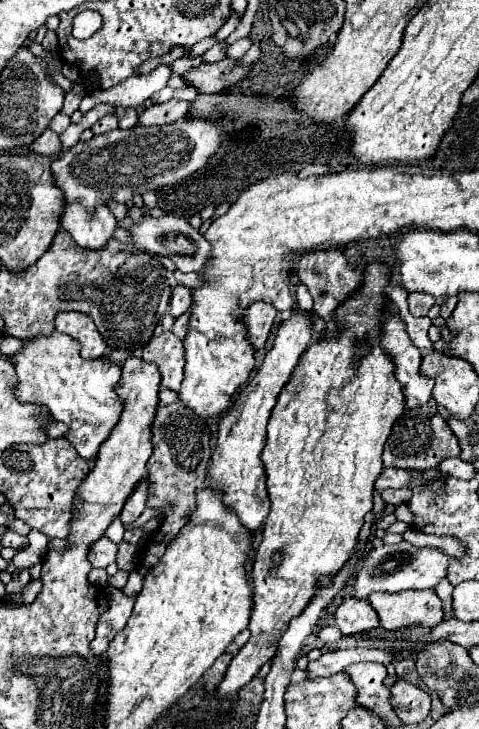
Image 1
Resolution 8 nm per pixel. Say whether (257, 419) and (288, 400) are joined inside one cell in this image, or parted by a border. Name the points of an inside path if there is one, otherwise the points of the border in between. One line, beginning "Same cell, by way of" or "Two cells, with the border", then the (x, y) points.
Two cells, with the border (264, 446), (266, 446), (267, 425), (270, 421), (272, 410), (276, 406), (282, 388), (288, 383), (289, 377), (292, 377), (292, 373)

